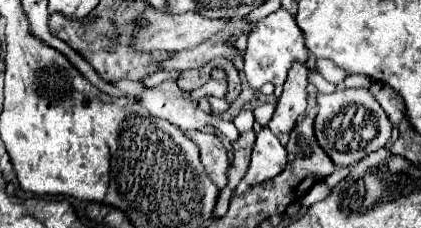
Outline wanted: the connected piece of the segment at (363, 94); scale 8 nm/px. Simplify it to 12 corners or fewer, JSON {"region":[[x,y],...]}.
{"region":[[367,89],[317,95],[315,135],[355,165],[391,137]]}

